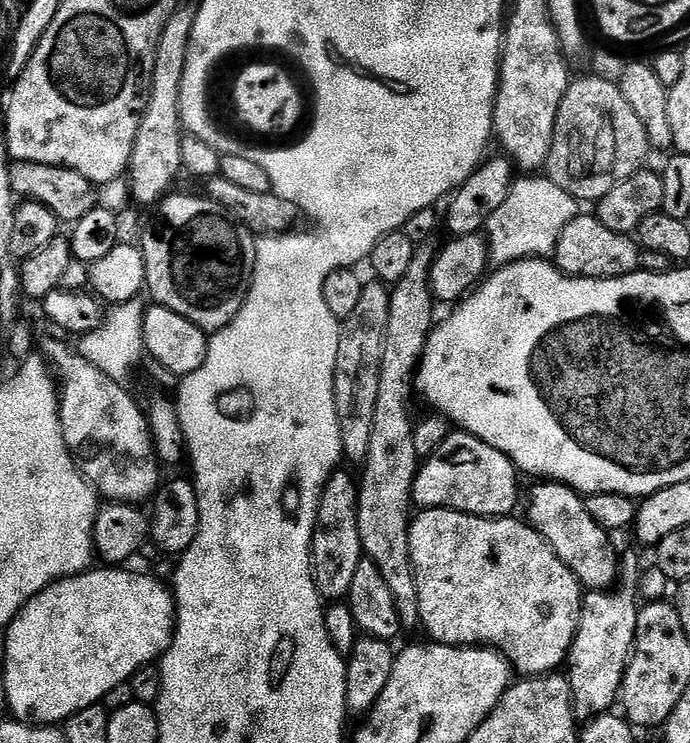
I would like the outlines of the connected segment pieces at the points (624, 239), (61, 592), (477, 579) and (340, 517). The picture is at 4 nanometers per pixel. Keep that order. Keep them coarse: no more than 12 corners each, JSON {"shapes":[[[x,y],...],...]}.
{"shapes":[[[578,214],[554,263],[568,276],[613,280],[642,264],[631,235]],[[93,567],[7,625],[8,711],[60,726],[176,634],[152,574]],[[425,508],[419,623],[555,673],[582,585],[523,519]],[[333,472],[312,535],[325,601],[347,597],[364,556],[357,481]]]}

